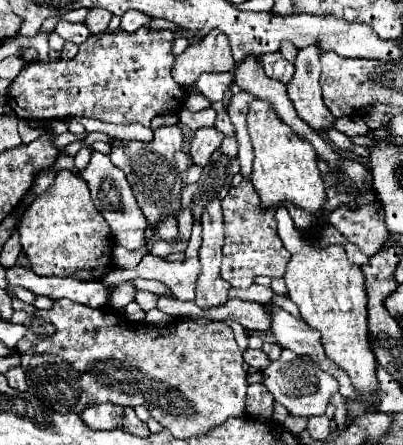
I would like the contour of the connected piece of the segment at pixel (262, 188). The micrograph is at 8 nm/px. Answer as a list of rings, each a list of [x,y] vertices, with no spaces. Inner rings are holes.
[[[253,101],[247,111],[247,131],[253,143],[255,159],[251,181],[265,207],[277,205],[279,201],[293,201],[309,213],[323,215],[321,207],[325,201],[325,185],[317,169],[317,153],[309,141],[303,141],[287,123],[277,117],[277,113],[267,105],[267,101]]]

